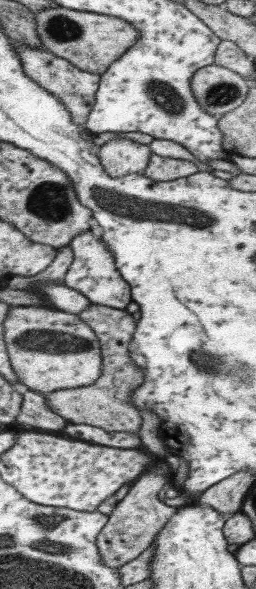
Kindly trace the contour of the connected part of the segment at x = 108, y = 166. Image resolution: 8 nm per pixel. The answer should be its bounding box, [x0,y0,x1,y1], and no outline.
[96,137,151,177]

